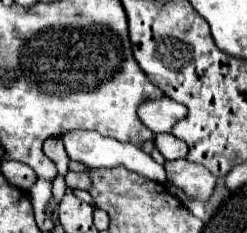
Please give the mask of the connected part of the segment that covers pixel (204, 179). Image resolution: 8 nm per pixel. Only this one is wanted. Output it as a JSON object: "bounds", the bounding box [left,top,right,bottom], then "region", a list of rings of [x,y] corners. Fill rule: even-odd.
{"bounds":[163,160,215,202],"region":[[[173,160],[165,162],[163,166],[167,172],[167,182],[181,188],[193,200],[207,202],[209,196],[213,194],[215,176],[211,176],[211,172],[201,164],[193,164],[187,160]]]}

